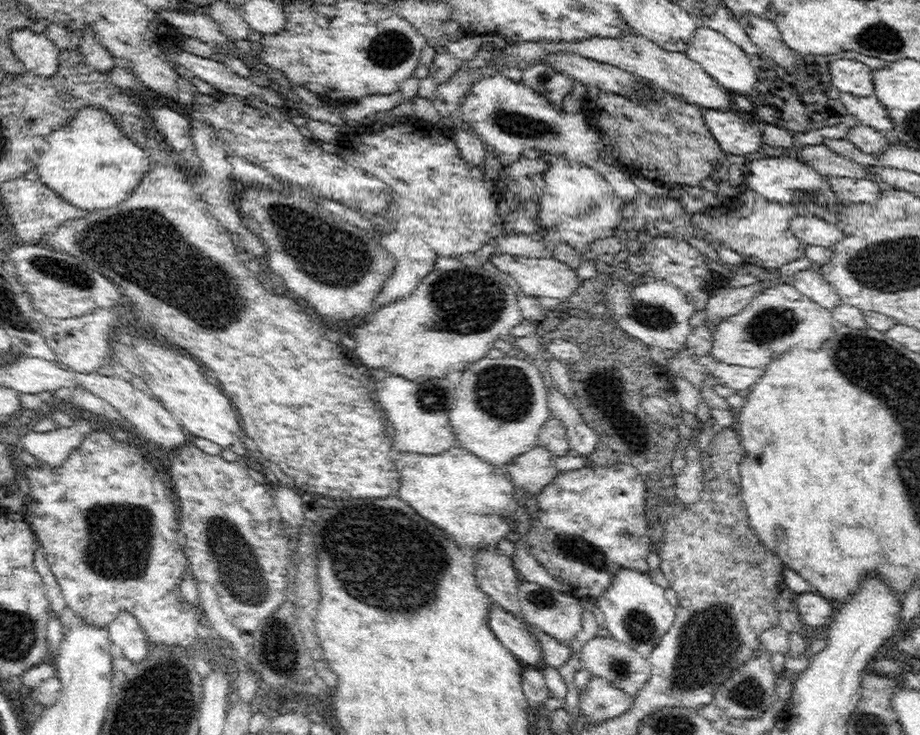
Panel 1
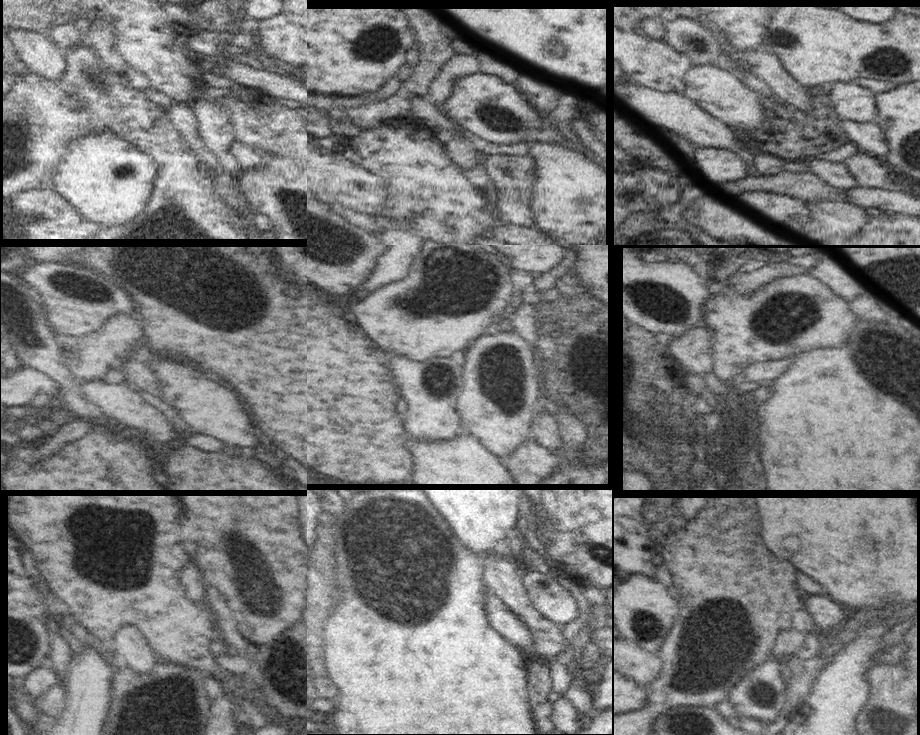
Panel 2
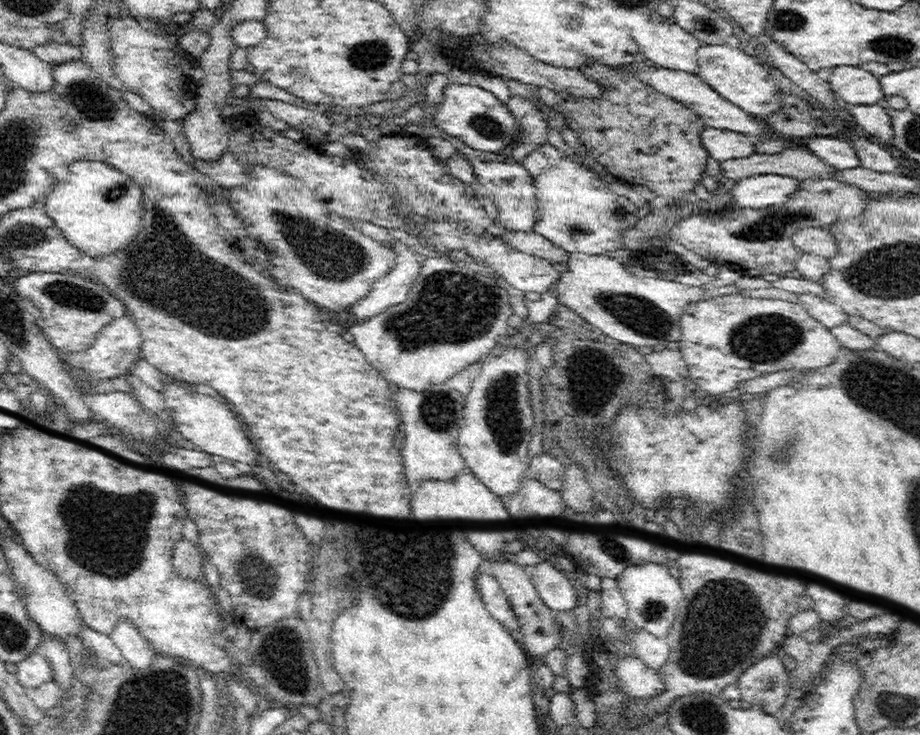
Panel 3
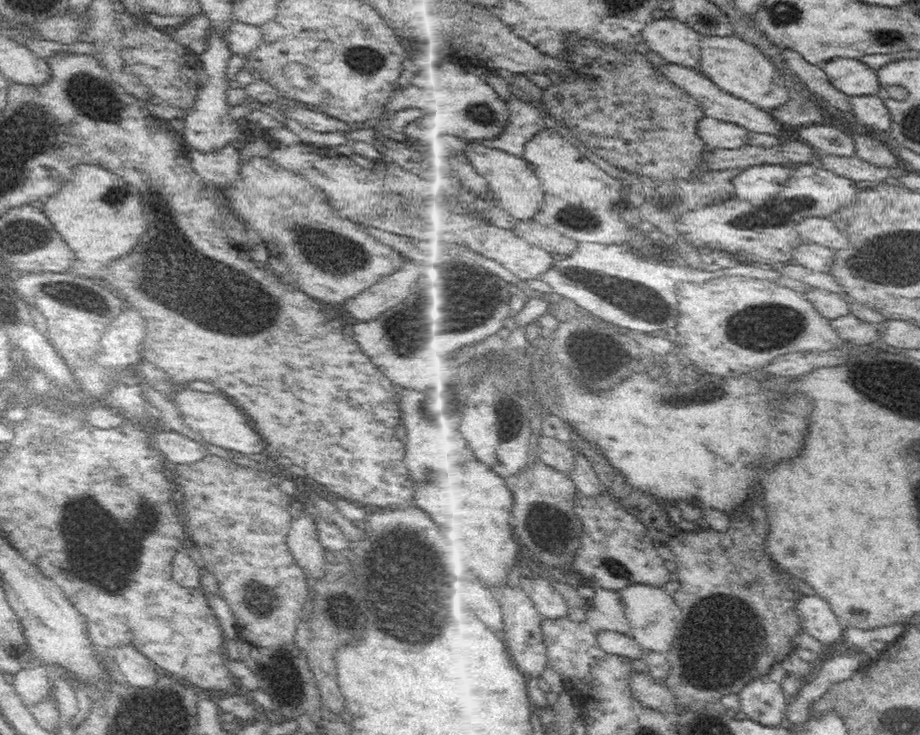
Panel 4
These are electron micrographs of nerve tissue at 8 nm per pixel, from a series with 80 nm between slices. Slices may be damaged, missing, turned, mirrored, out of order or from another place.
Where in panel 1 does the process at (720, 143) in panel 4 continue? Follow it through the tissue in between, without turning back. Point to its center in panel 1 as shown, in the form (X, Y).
(734, 136)

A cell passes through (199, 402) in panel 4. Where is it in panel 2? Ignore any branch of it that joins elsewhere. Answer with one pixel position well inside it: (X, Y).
(211, 409)

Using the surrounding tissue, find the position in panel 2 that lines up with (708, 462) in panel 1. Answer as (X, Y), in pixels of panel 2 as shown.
(723, 462)

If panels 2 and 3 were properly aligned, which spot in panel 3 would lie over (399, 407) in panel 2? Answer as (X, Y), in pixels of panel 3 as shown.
(400, 433)

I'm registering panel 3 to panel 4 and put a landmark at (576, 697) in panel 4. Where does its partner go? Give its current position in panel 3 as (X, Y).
(578, 690)

